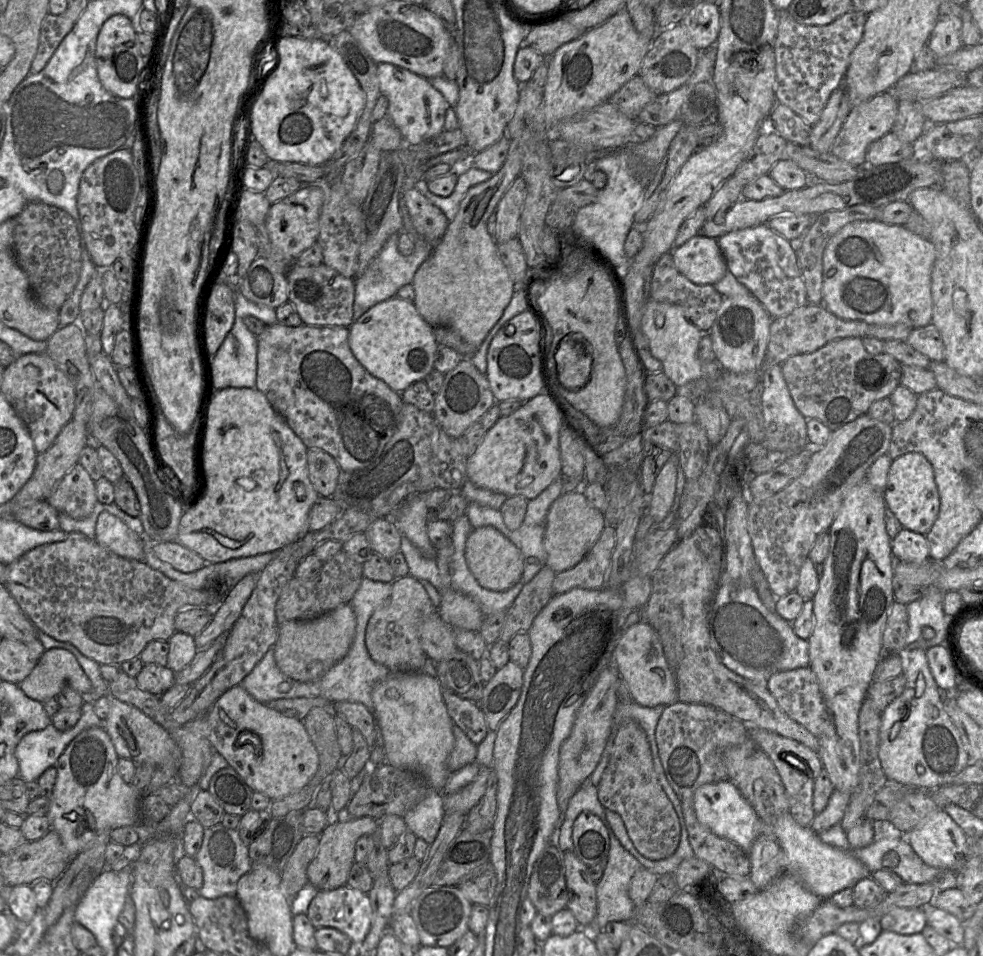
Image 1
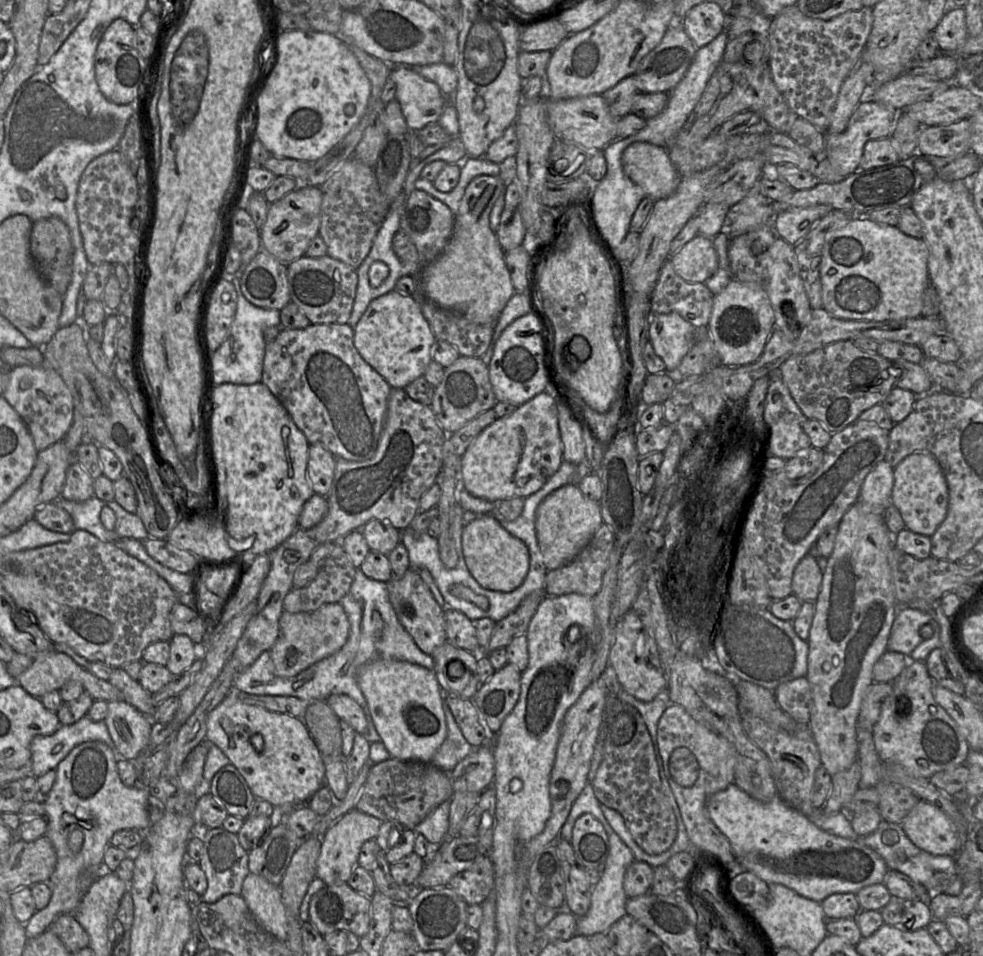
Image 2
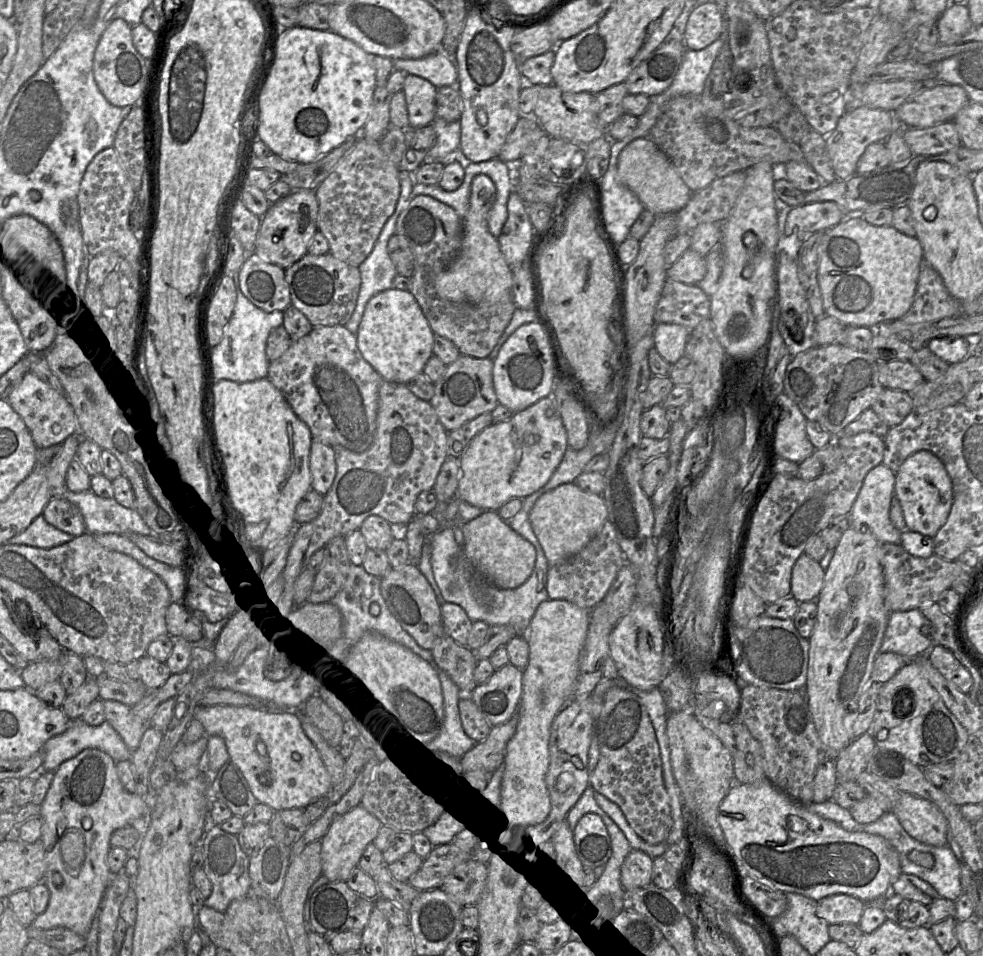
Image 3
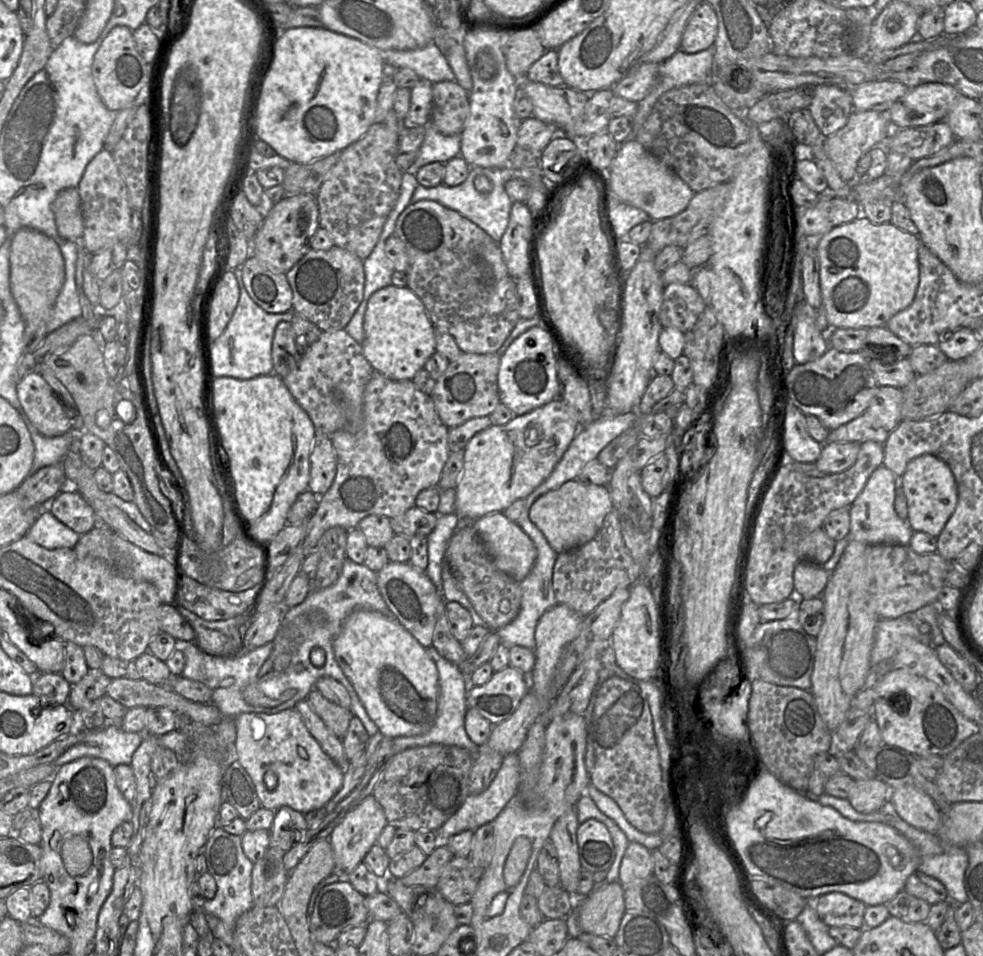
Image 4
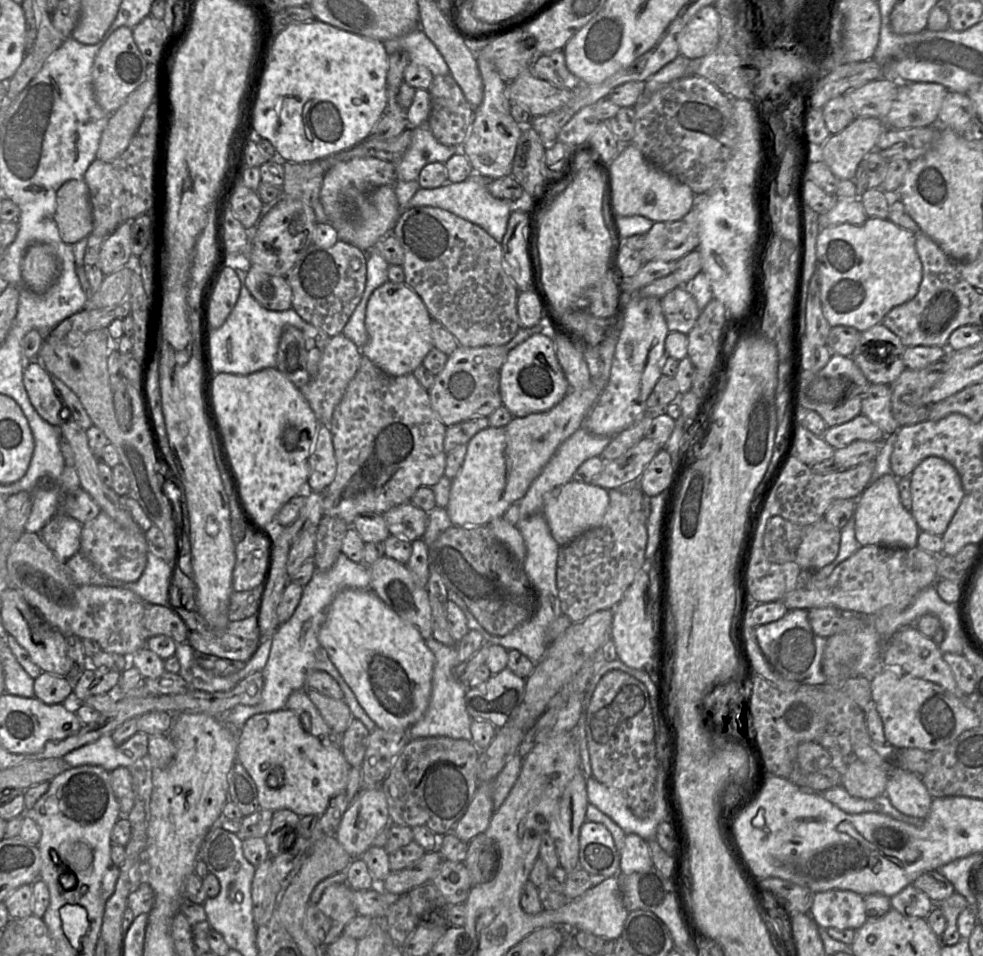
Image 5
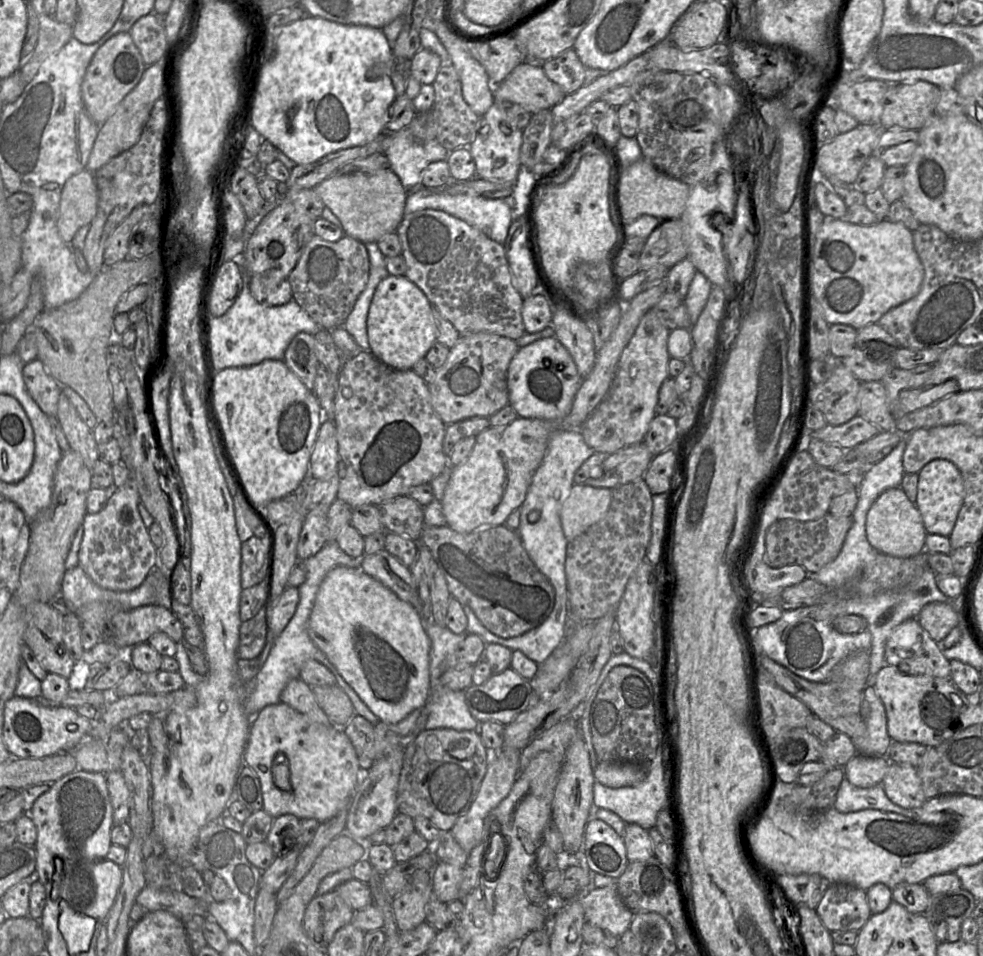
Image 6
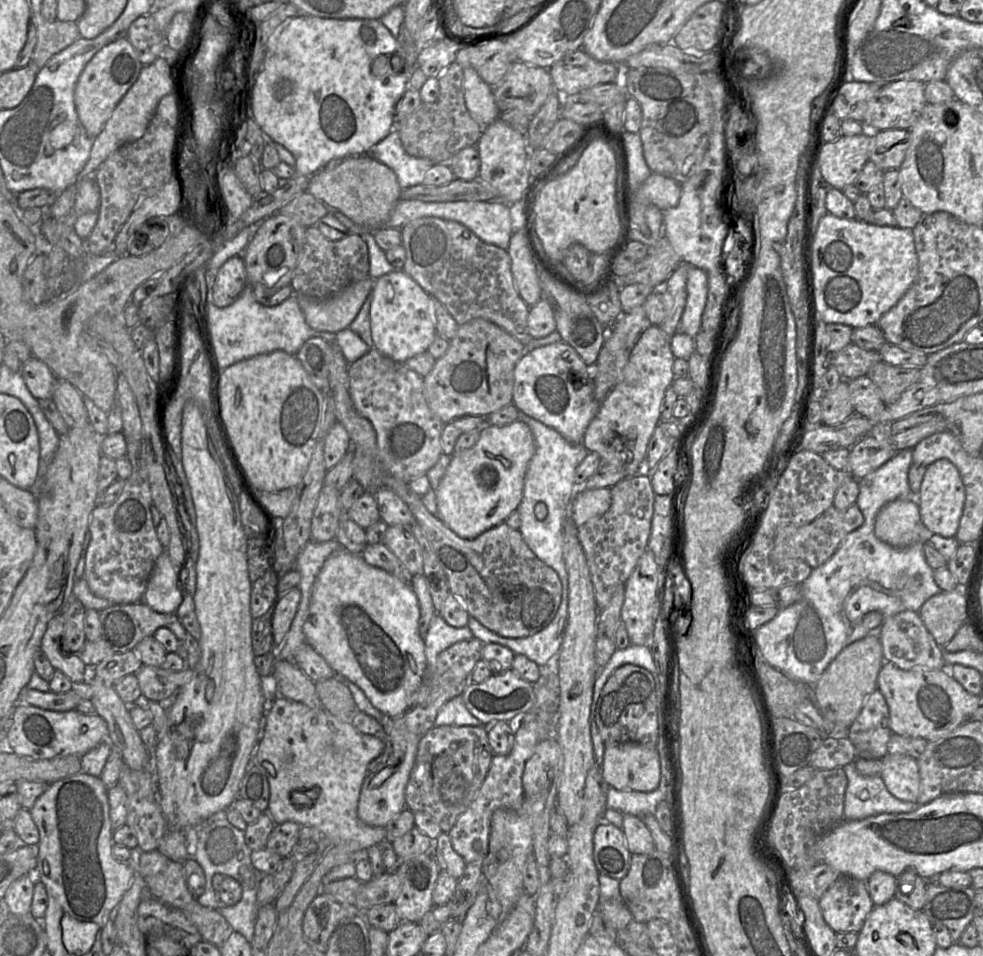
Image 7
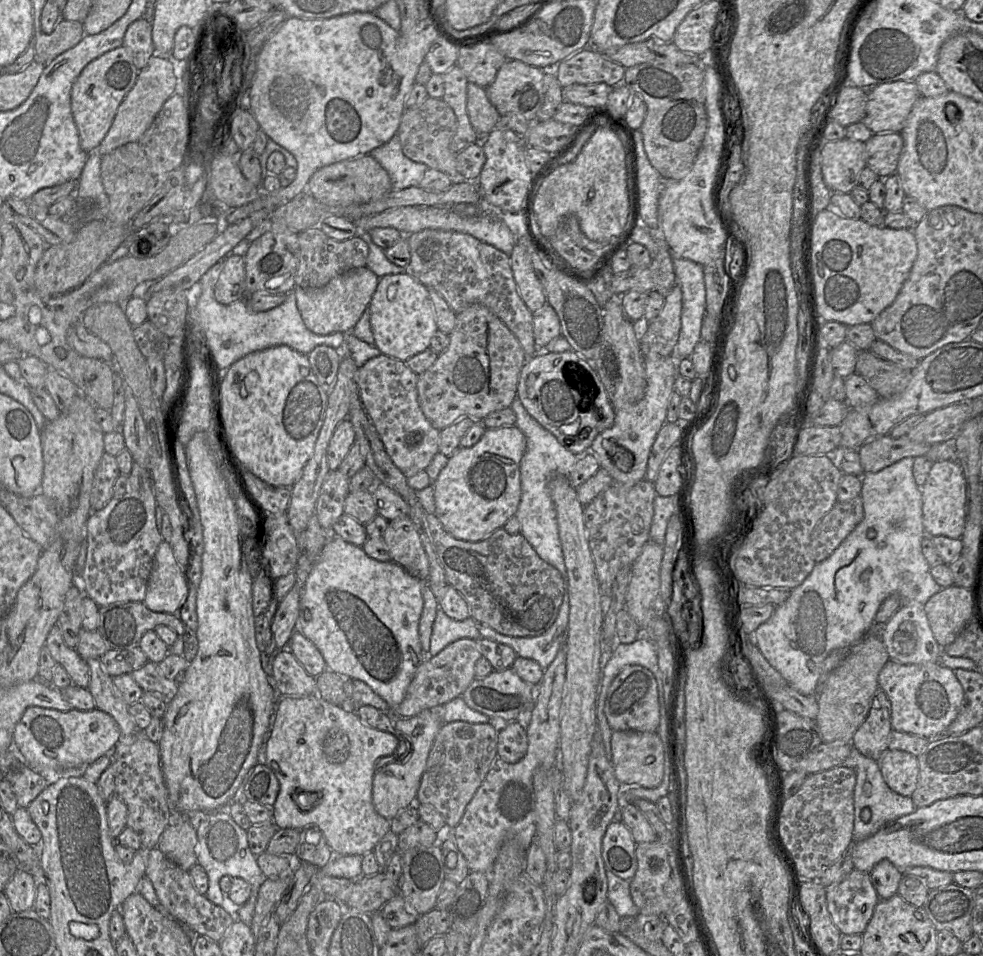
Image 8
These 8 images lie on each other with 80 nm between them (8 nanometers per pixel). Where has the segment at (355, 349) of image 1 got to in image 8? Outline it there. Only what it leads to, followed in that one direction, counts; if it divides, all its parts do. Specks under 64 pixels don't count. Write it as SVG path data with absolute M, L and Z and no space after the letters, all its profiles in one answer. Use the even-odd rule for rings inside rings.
M406 272L388 274L381 277L368 309L370 312L371 329L375 340L374 346L383 355L407 361L409 358L430 348L431 338L438 329L429 290Z

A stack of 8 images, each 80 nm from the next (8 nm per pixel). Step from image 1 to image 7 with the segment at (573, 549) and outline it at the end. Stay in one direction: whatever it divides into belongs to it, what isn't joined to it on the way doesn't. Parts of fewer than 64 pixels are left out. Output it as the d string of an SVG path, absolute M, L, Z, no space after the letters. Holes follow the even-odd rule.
M574 482L573 500L571 501L571 518L577 527L588 520L602 516L611 505L611 489L599 488L576 491Z

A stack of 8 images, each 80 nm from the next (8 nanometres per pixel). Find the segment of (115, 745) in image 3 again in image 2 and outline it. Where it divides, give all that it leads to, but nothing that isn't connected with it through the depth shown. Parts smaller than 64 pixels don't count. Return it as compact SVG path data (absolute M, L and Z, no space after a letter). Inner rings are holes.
M87 715L74 724L61 725L52 735L34 737L30 745L31 774L38 778L56 770L76 746L89 741L100 741L114 749L105 721L95 722Z

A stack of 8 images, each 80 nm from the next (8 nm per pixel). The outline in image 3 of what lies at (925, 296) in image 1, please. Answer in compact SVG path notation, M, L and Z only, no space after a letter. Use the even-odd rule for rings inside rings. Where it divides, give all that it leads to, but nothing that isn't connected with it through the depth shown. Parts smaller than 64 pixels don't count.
M846 212L846 218L836 226L824 232L820 246L820 260L818 268L818 283L821 290L823 308L826 315L832 316L846 326L872 327L883 322L901 319L911 308L918 286L921 263L924 260L924 252L920 241L916 237L910 237L898 231L893 226L874 226L868 223L861 212Z

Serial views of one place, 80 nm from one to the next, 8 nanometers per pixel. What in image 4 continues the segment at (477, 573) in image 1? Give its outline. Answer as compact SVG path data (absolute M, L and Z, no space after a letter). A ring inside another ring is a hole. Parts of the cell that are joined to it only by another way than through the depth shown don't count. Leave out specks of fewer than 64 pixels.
M494 512L474 520L471 526L476 530L493 564L517 582L523 581L532 570L537 550L532 540L503 512Z

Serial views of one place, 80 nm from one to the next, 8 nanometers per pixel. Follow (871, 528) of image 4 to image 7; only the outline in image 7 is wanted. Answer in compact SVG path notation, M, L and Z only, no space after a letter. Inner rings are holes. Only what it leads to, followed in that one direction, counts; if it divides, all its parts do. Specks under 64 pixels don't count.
M901 498L885 504L877 514L875 536L895 548L927 542L916 498Z

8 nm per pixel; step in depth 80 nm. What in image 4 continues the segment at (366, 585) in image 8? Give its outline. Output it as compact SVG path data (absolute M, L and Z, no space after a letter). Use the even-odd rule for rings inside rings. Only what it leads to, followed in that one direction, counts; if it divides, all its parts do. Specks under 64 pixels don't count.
M355 610L344 621L333 649L337 663L383 735L390 738L416 736L432 728L437 715L438 671L426 648L399 621L393 622L378 611Z

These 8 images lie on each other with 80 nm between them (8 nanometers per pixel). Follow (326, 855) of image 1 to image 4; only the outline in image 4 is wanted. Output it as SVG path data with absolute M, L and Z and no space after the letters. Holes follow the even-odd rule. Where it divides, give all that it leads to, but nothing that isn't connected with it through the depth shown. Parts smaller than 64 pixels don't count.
M372 794L349 811L333 829L328 838L333 848L335 860L335 871L333 874L347 878L363 862L366 854L377 843L382 830L387 824L385 812Z

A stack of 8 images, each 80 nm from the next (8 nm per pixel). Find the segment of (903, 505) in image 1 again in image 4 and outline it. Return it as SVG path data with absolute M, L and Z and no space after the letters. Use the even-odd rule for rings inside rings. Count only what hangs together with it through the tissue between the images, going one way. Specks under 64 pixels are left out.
M924 454L908 463L901 483L907 499L907 522L912 530L939 536L958 503L958 487L950 467L938 457Z

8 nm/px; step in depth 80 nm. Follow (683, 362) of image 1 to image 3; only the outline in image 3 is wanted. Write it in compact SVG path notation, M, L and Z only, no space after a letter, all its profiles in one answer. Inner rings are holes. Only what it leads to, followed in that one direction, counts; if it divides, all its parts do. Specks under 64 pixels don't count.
M658 323L653 330L654 346L670 365L685 354L690 330L679 324Z

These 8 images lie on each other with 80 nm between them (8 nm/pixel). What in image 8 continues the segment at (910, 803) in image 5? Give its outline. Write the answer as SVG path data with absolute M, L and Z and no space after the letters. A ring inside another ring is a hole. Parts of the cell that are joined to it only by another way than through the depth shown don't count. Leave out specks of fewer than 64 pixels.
M888 749L879 765L887 785L898 794L911 797L918 782L918 757L906 751Z

